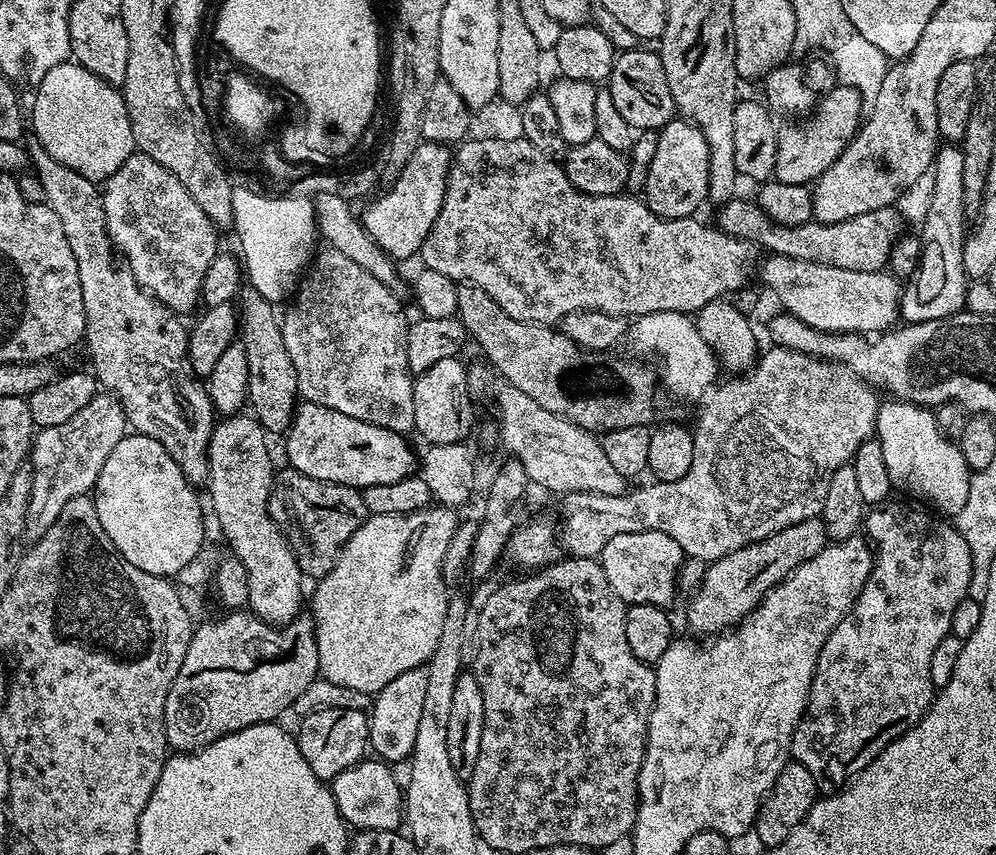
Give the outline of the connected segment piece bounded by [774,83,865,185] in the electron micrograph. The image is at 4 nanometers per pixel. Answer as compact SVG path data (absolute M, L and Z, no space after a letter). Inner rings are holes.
M837 83L835 87L819 97L812 121L805 126L804 132L796 124L788 124L776 133L776 170L775 179L791 184L811 185L827 168L847 150L848 144L856 137L865 111L864 101L858 90Z

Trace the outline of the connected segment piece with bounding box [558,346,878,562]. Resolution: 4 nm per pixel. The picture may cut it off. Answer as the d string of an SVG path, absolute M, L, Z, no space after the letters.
M779 346L769 347L769 352L757 359L754 367L747 375L740 374L729 384L721 383L707 397L704 409L700 412L700 421L692 432L694 438L694 462L690 462L690 470L682 474L674 482L651 482L645 488L629 487L623 496L618 494L594 494L593 492L569 492L560 504L560 520L558 519L558 536L566 549L568 556L599 557L600 551L614 538L614 534L638 534L639 532L661 532L670 534L678 546L682 546L685 557L711 562L730 554L734 550L742 550L742 546L764 540L770 534L786 530L786 526L794 526L803 520L817 519L823 513L826 502L826 490L834 470L838 466L849 463L852 456L862 446L862 442L873 439L876 430L876 409L878 407L877 393L865 383L860 376L854 375L842 364L833 364L831 360L820 360L805 352L795 352Z

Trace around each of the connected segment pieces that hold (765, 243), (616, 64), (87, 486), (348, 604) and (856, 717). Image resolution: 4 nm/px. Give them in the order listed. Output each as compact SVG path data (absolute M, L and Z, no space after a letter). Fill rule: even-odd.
M733 198L719 205L718 227L721 232L737 236L740 240L748 240L763 251L765 248L765 253L774 256L798 258L822 266L838 266L842 270L881 271L889 263L893 244L905 231L904 220L896 213L895 207L858 214L854 218L846 218L846 222L833 224L813 222L802 226L782 226L772 221L755 199L740 199Z
M639 46L621 51L612 64L612 72L606 81L606 91L614 100L614 107L630 126L641 130L665 128L677 115L674 94L670 94L670 82L666 82L666 70L662 66L659 51L647 52Z
M100 392L69 421L41 428L35 433L29 451L32 469L31 494L24 528L25 537L29 541L40 540L67 502L74 497L87 495L95 487L106 458L126 435L127 430L127 420L120 400L111 393Z
M429 506L423 508L420 512L414 514L406 514L405 516L374 516L369 515L368 519L364 521L362 526L358 526L358 530L354 530L354 534L346 542L346 546L340 552L338 562L334 562L334 570L330 570L330 574L326 574L315 585L316 589L311 589L310 604L312 600L312 609L310 615L313 624L316 625L316 641L318 642L318 662L320 663L320 676L330 682L338 682L340 686L350 687L353 690L360 690L369 694L375 694L382 690L382 686L386 686L390 682L394 682L394 678L398 678L398 674L406 674L406 670L414 670L415 668L422 668L427 665L429 658L434 654L434 646L438 646L438 638L442 638L442 622L446 622L446 606L448 605L448 593L450 591L449 585L445 583L443 576L443 560L446 558L446 552L450 547L450 540L454 536L456 525L458 523L457 513L453 509L443 506Z
M892 503L877 504L865 515L863 527L865 529L872 528L870 540L874 545L870 578L866 578L866 586L862 586L862 594L858 594L854 606L840 619L838 626L834 626L834 630L830 630L830 638L826 638L826 642L818 654L818 666L814 670L814 678L810 682L808 705L804 711L804 717L798 722L792 735L791 759L795 763L806 766L806 770L810 770L810 778L814 778L816 791L820 794L840 791L870 761L878 758L878 754L891 740L897 740L907 728L915 728L921 718L927 714L934 699L934 689L930 682L930 657L934 655L934 649L937 648L938 642L942 642L942 638L946 638L951 633L950 618L954 618L954 609L958 607L958 602L968 599L968 587L972 573L970 546L966 546L966 538L962 538L955 523L949 522L923 507L913 506L911 503L908 503L909 505Z

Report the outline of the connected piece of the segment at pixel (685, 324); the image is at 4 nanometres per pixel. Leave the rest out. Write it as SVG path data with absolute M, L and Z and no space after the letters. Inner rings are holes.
M655 312L637 316L630 324L631 340L634 351L641 352L644 356L653 356L660 363L662 384L668 387L672 396L677 396L680 400L696 400L699 396L704 398L717 383L716 353L712 351L706 338L698 334L695 319L691 315L682 312Z

